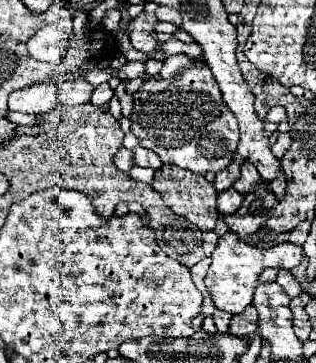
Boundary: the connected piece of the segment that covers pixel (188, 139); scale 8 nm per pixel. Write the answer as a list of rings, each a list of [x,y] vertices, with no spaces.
[[[195,63],[169,79],[145,79],[133,95],[129,119],[141,147],[151,149],[163,163],[189,169],[197,175],[225,169],[233,161],[239,143],[235,115],[221,99],[219,85],[205,63]]]

